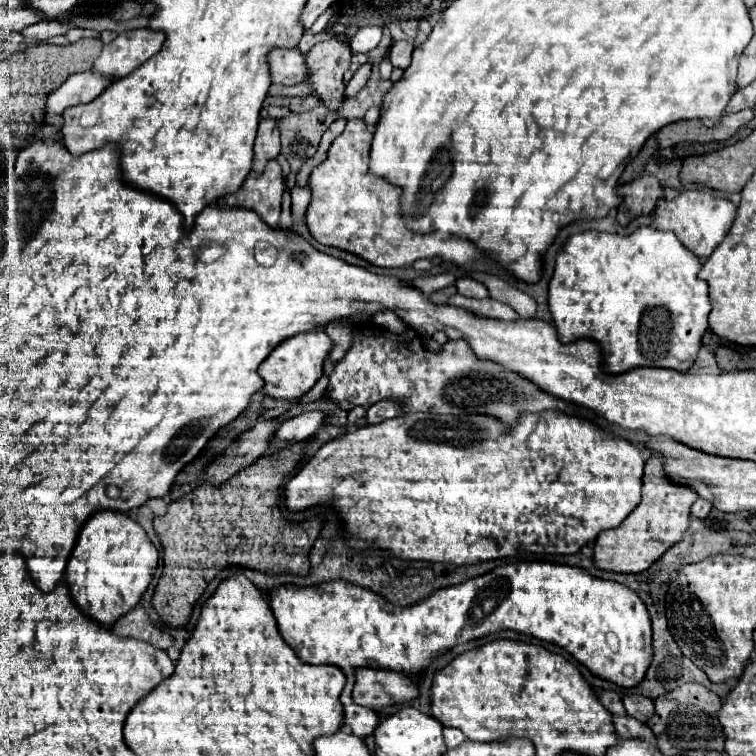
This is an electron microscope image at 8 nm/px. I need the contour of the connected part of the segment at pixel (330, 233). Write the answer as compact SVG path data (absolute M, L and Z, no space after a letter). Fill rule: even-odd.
M364 119L348 121L344 133L330 145L324 163L316 165L310 175L312 201L306 211L306 223L314 239L350 251L378 267L410 267L418 259L442 259L456 265L482 261L486 253L472 241L454 237L444 231L414 233L406 227L400 207L400 189L384 177L376 177L368 169L368 151L372 143L372 127Z

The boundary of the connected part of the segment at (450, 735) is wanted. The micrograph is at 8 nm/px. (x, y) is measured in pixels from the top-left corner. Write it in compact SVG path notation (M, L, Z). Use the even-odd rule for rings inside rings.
M444 727L444 741L446 741L448 749L458 747L464 739L466 739L466 737L464 737L464 733L462 733L460 729L456 729L456 727Z

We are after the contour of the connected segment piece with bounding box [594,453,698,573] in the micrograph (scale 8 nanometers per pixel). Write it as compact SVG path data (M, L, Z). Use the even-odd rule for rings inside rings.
M660 453L650 455L650 459L646 461L640 505L624 519L622 525L598 535L594 547L594 563L598 569L640 573L648 569L656 559L660 559L668 547L678 543L682 539L682 533L688 529L690 507L698 499L698 495L692 487L670 481L664 473L662 461L664 459Z

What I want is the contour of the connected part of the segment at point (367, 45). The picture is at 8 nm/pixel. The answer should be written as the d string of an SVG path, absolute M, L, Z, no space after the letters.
M360 27L350 39L352 53L368 53L378 47L382 39L382 27Z

